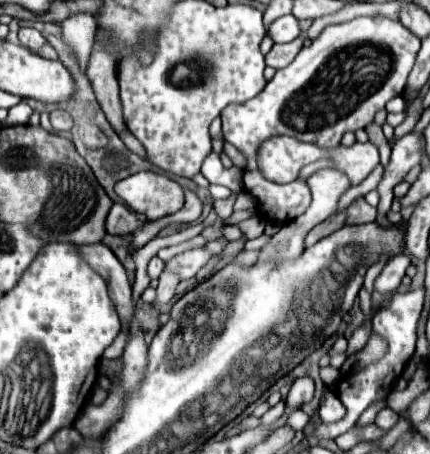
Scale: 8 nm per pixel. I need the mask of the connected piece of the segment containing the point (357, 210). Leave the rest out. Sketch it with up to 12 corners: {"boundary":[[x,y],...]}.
{"boundary":[[358,197],[348,209],[348,225],[370,223],[376,209],[364,197]]}

